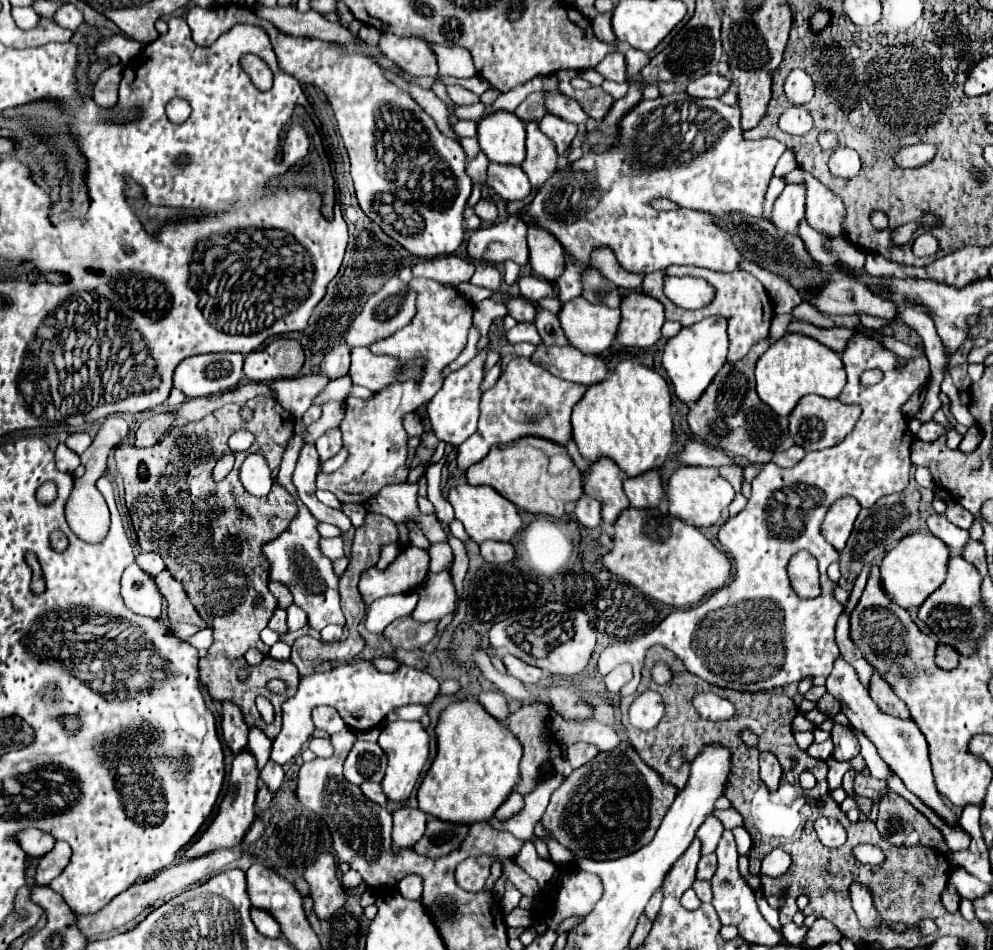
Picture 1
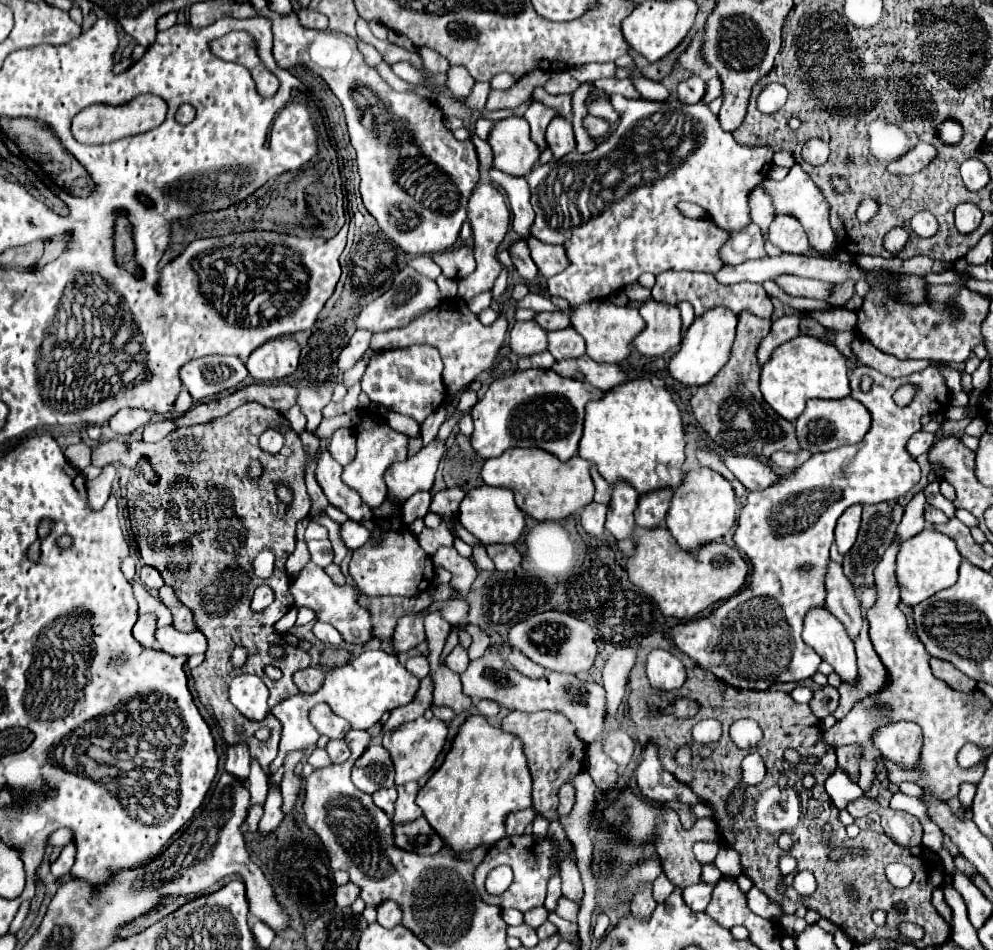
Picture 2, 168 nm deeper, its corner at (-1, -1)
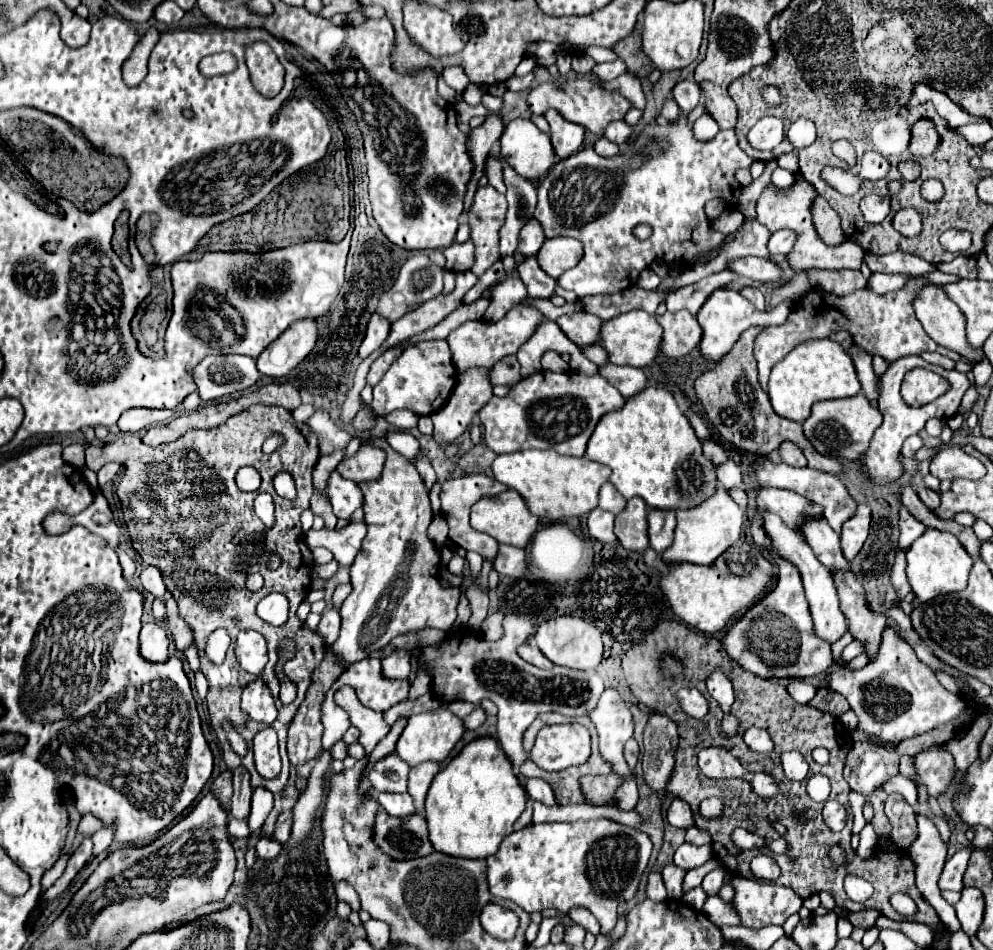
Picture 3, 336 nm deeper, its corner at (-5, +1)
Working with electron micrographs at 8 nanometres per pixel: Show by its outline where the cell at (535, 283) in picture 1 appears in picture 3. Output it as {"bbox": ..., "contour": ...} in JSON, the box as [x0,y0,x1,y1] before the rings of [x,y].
{"bbox":[484,277,524,321],"contour":[[[506,277],[504,281],[498,283],[498,287],[492,289],[492,297],[490,297],[490,307],[488,313],[484,313],[486,321],[497,321],[508,309],[512,309],[512,305],[516,305],[518,301],[524,299],[524,283],[520,277]]]}

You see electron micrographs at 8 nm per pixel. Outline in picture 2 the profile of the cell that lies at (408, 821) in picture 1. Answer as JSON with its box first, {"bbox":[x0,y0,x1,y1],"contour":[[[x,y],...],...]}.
{"bbox":[394,781,422,821],"contour":[[[408,781],[398,789],[398,799],[396,799],[396,815],[394,821],[414,821],[416,817],[422,815],[422,809],[416,805],[416,795],[418,795],[418,781]]]}

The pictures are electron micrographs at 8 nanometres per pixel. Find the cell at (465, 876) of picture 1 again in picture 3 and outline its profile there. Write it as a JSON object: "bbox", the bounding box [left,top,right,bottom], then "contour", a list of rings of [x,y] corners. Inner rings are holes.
{"bbox":[488,819,652,933],"contour":[[[590,819],[590,821],[574,821],[574,823],[540,823],[528,825],[520,831],[510,833],[488,861],[488,889],[494,897],[512,899],[524,911],[542,911],[546,907],[554,907],[556,911],[568,913],[566,909],[574,905],[588,907],[602,925],[602,933],[614,929],[618,913],[616,907],[624,899],[632,899],[640,875],[648,865],[652,851],[652,841],[640,829],[632,829],[608,819]],[[546,863],[556,863],[552,869],[546,869]],[[504,875],[510,875],[510,881],[504,883]]]}

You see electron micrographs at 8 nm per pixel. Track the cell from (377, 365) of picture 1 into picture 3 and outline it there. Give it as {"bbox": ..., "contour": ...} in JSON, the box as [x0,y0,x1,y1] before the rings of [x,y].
{"bbox":[372,339,456,417],"contour":[[[444,339],[440,341],[420,341],[414,347],[408,347],[384,373],[378,385],[374,385],[372,409],[384,417],[396,409],[408,409],[416,415],[432,415],[444,407],[450,399],[452,387],[456,383],[456,371],[452,367],[450,349]]]}

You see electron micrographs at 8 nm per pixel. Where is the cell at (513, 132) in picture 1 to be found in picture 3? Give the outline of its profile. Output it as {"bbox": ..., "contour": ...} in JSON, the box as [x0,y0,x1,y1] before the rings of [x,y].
{"bbox":[500,119,556,179],"contour":[[[514,119],[500,137],[500,153],[504,161],[524,179],[542,179],[556,163],[550,137],[542,133],[530,119]]]}

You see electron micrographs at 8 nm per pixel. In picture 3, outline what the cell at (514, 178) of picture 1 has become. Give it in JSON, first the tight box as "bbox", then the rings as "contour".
{"bbox":[518,217,544,257],"contour":[[[532,217],[520,231],[520,243],[518,243],[518,251],[528,257],[528,255],[536,255],[538,249],[542,247],[544,243],[544,229],[540,227],[538,219]]]}

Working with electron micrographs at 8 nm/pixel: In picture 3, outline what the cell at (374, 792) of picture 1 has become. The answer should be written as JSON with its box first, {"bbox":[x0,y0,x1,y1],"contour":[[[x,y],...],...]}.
{"bbox":[376,793,416,817],"contour":[[[378,793],[376,801],[380,803],[380,807],[384,807],[390,815],[396,815],[396,817],[416,813],[412,805],[412,797],[408,793]]]}

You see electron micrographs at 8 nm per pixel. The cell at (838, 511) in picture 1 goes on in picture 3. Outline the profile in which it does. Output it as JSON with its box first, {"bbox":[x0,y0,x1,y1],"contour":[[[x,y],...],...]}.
{"bbox":[840,503,870,561],"contour":[[[860,503],[860,507],[856,509],[856,515],[852,515],[852,519],[848,519],[842,525],[842,533],[840,533],[842,553],[848,561],[852,561],[854,555],[862,549],[868,537],[868,529],[870,529],[870,507]]]}

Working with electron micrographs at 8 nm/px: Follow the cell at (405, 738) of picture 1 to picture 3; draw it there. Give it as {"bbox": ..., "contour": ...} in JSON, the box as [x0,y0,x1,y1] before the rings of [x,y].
{"bbox":[396,707,464,767],"contour":[[[440,707],[438,711],[430,711],[430,713],[418,713],[408,719],[408,725],[396,743],[396,753],[410,767],[416,767],[424,761],[442,763],[450,755],[452,747],[458,743],[462,733],[464,733],[462,719],[452,715],[446,707]]]}

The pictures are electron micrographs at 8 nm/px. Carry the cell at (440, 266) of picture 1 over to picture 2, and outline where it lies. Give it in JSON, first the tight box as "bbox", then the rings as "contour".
{"bbox":[432,245,476,279],"contour":[[[470,245],[452,247],[444,253],[434,253],[432,259],[434,259],[434,263],[440,265],[442,275],[446,275],[450,279],[462,279],[476,269],[476,261],[474,261],[474,253],[472,253]]]}

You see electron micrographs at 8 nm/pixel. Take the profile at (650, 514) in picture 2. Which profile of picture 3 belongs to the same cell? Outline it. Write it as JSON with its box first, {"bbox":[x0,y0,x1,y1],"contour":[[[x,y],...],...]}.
{"bbox":[648,511,676,553],"contour":[[[648,511],[648,537],[650,537],[650,547],[656,553],[662,553],[666,547],[672,543],[676,527],[676,515],[674,511]]]}

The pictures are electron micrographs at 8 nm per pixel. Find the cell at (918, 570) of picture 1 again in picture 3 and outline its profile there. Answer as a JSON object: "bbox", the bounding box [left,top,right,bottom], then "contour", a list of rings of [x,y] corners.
{"bbox":[906,529,974,601],"contour":[[[926,529],[924,535],[920,535],[906,553],[906,573],[908,583],[912,587],[912,593],[920,601],[934,599],[936,595],[948,595],[954,591],[960,591],[968,583],[968,573],[974,563],[974,559],[964,551],[960,541],[954,535],[942,533],[938,529]]]}

